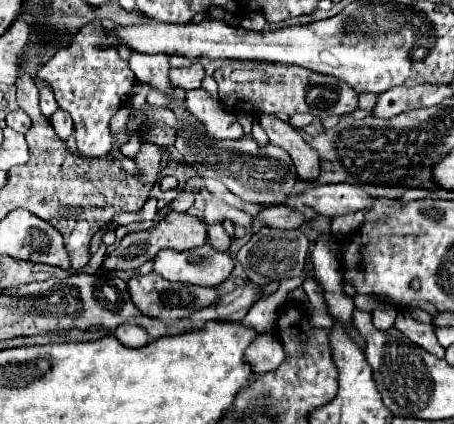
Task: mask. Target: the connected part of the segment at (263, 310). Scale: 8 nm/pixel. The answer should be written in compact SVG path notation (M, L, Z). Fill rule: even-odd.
M302 272L302 274L296 276L296 278L282 280L282 282L280 282L280 288L278 288L274 294L258 300L258 302L250 308L250 312L248 312L238 324L242 324L242 326L244 326L244 324L246 324L246 326L252 326L252 328L256 328L260 334L272 332L274 326L276 326L276 318L278 318L278 316L276 316L276 308L280 308L280 306L286 302L288 292L294 290L294 288L300 288L306 278L308 278L308 274Z

